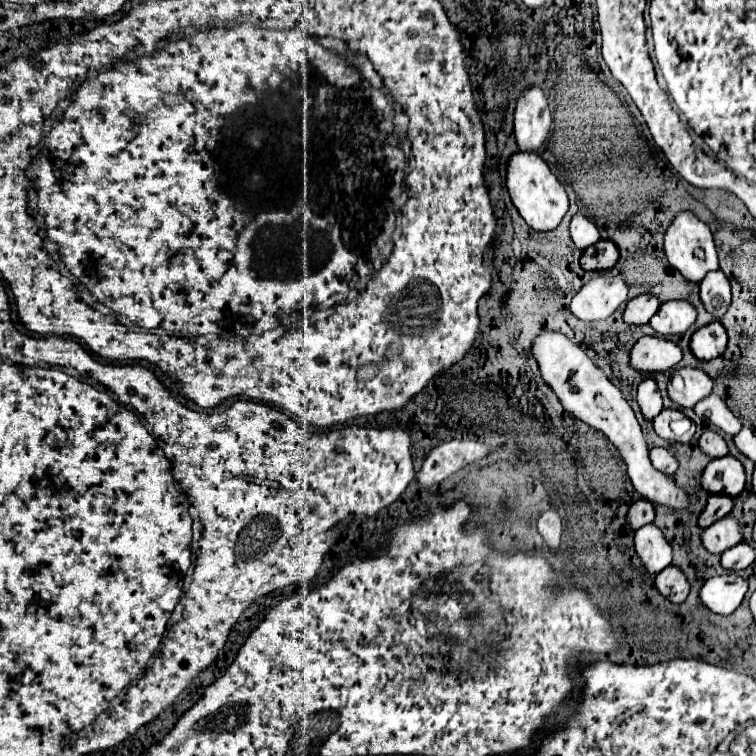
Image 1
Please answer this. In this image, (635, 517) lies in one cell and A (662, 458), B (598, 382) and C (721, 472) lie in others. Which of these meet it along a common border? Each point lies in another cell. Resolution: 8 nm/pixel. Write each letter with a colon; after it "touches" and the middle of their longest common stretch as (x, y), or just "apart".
A: apart
B: touches (647, 499)
C: apart

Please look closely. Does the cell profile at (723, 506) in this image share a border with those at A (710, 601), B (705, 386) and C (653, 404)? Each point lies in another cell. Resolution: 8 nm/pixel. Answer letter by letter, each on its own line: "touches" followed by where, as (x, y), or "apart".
A: apart
B: apart
C: apart

